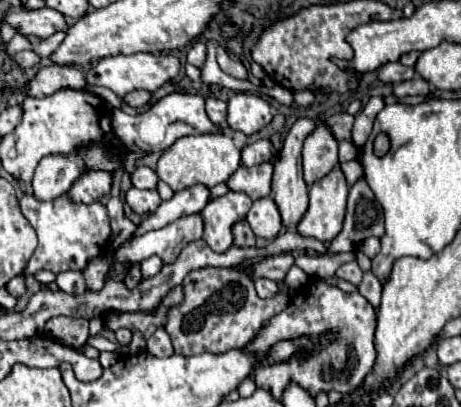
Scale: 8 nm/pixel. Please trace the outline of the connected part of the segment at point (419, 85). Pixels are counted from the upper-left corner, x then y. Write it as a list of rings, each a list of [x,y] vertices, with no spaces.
[[[415,75],[411,81],[403,81],[403,83],[393,85],[393,93],[397,97],[405,97],[405,95],[429,95],[431,93],[431,85],[423,77]]]

